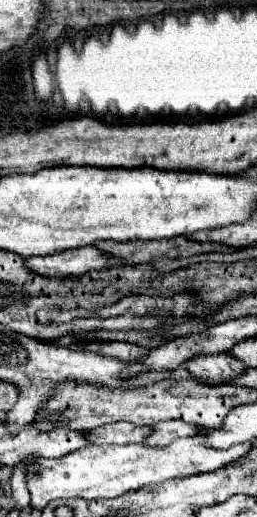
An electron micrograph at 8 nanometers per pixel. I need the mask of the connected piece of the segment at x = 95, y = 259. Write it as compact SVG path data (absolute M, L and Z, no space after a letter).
M79 247L77 251L63 251L61 255L49 255L49 259L25 259L25 267L37 275L83 275L87 271L101 271L109 265L109 259L105 253L97 251L97 247Z

